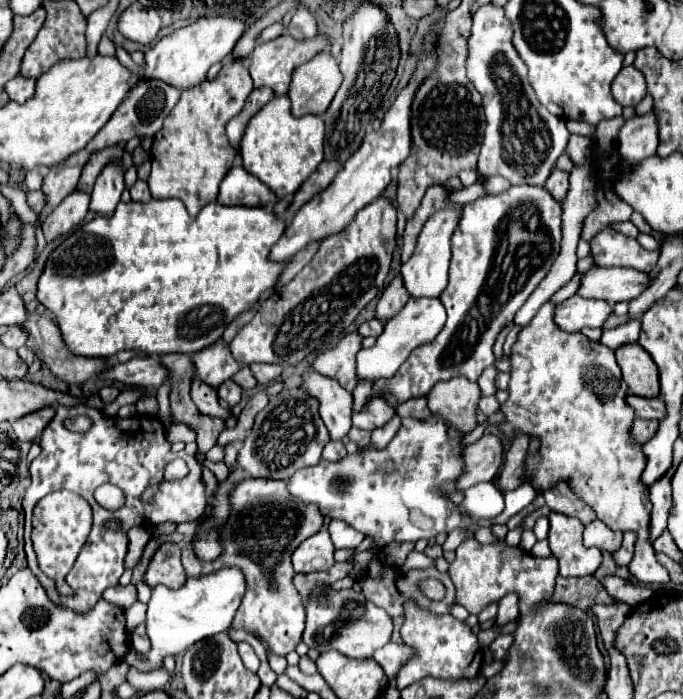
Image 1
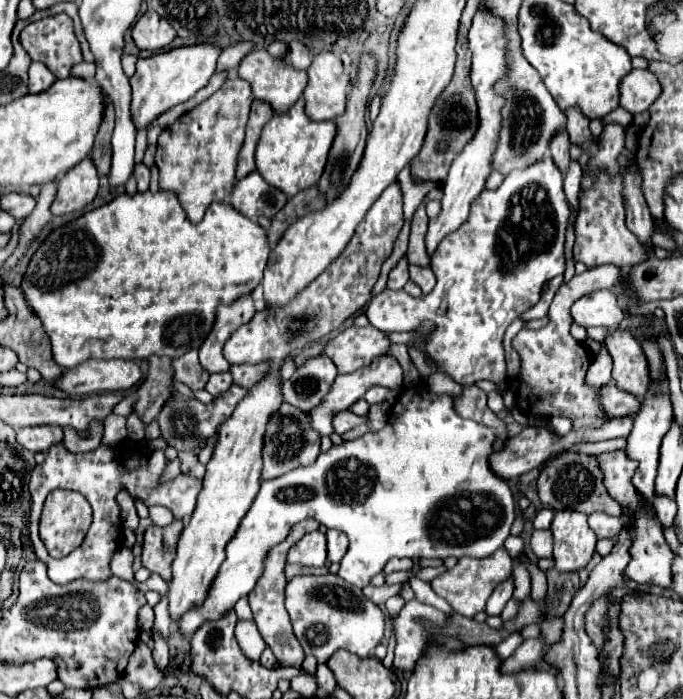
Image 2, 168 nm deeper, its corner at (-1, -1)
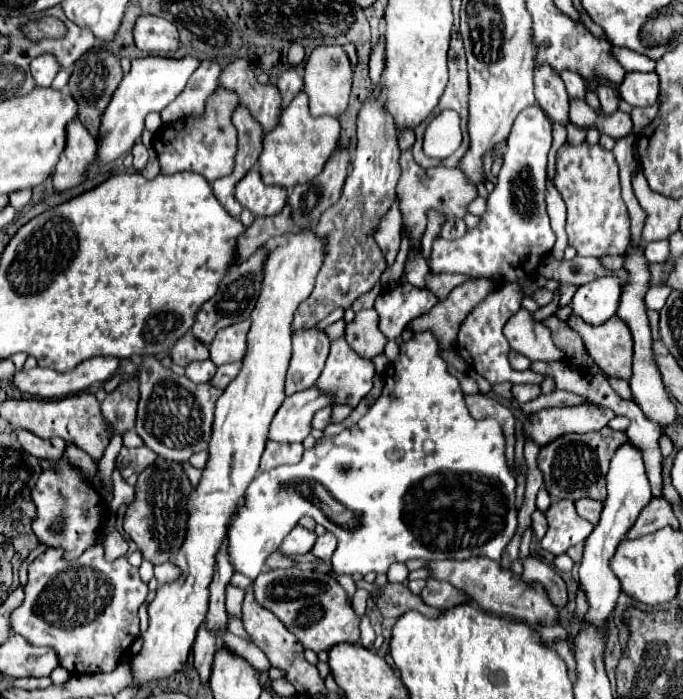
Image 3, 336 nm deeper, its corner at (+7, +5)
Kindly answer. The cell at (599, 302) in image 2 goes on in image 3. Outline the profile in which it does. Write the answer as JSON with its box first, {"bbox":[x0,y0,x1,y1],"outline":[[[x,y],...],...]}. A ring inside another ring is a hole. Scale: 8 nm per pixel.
{"bbox":[573,276,621,324],"outline":[[[615,276],[597,278],[579,286],[573,296],[573,312],[587,324],[603,324],[617,314],[621,300],[621,282]]]}

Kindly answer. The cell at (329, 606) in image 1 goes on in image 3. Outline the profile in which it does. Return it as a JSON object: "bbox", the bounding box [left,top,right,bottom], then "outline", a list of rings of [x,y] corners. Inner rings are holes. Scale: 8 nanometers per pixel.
{"bbox":[251,568,359,652],"outline":[[[277,568],[269,572],[261,572],[251,590],[255,594],[257,604],[271,610],[289,632],[293,632],[305,648],[313,652],[329,650],[339,642],[359,642],[359,616],[353,612],[343,586],[331,576],[313,570],[299,568]]]}

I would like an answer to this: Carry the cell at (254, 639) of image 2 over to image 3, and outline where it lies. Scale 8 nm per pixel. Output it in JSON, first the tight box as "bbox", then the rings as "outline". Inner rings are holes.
{"bbox":[227,586,245,616],"outline":[[[227,586],[227,612],[233,616],[241,616],[241,604],[243,604],[243,596],[245,590],[237,588],[237,586]]]}

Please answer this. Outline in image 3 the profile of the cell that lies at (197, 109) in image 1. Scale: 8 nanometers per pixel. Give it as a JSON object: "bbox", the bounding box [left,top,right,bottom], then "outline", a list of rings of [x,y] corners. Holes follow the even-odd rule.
{"bbox":[153,88,235,182],"outline":[[[217,88],[205,106],[203,116],[187,116],[177,122],[161,126],[161,132],[153,140],[153,148],[161,162],[163,174],[175,174],[183,170],[197,172],[209,182],[231,174],[235,158],[235,128],[231,128],[231,112],[235,110],[235,96]]]}

